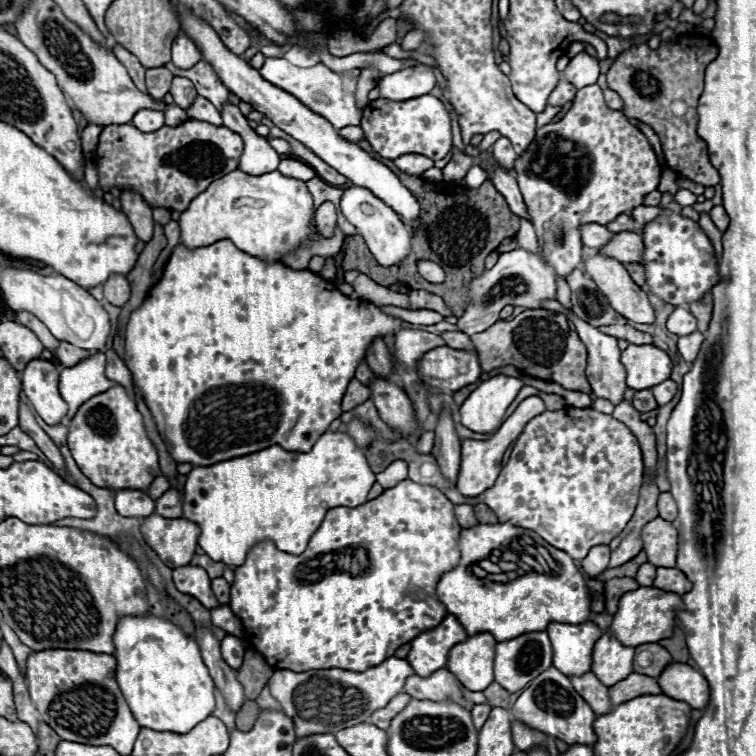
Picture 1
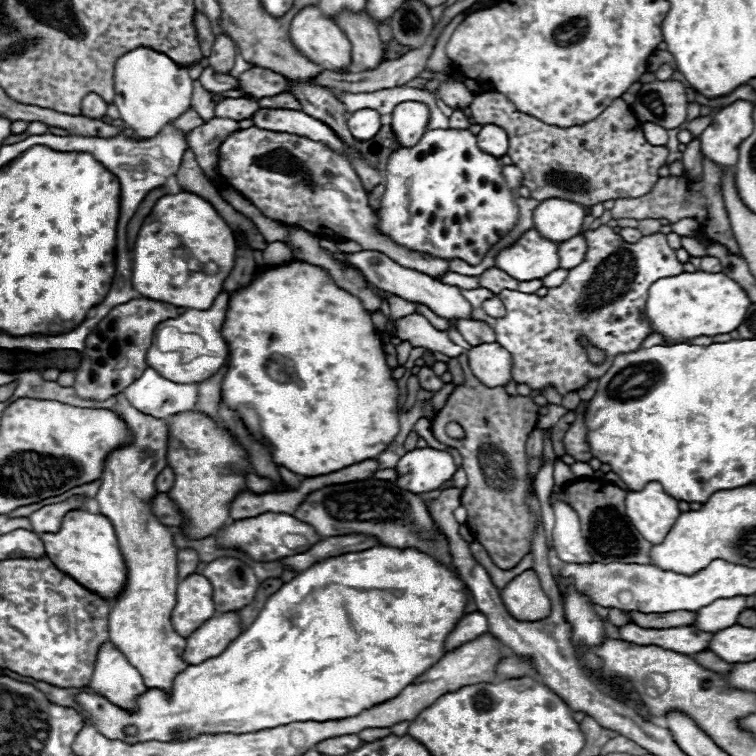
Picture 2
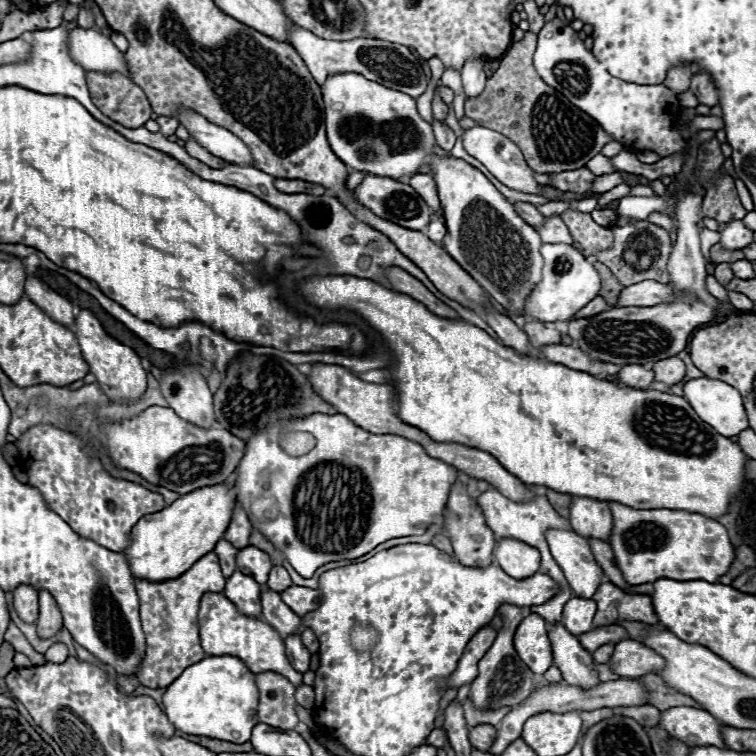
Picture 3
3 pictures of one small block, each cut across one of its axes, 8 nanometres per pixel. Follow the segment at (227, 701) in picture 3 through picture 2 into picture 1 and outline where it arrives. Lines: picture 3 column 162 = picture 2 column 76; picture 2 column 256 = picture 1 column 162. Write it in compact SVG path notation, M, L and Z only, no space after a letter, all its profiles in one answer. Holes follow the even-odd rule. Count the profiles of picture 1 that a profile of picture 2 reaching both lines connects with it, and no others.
M146 614L146 616L120 616L114 632L114 658L116 658L116 682L134 714L140 726L152 728L152 730L162 730L162 732L190 732L200 720L206 720L214 706L214 682L208 674L206 664L202 662L200 656L200 646L192 636L186 636L180 626L174 622Z

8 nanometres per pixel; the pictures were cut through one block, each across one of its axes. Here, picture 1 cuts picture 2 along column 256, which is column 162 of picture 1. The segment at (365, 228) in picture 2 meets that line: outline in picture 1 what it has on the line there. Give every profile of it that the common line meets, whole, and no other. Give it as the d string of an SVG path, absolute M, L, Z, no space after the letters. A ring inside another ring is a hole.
M186 120L186 122L182 122L180 126L163 126L160 130L156 130L156 132L140 132L138 128L134 128L134 126L104 126L104 130L102 130L102 134L100 134L100 142L98 142L98 148L96 148L96 168L98 168L98 184L100 184L100 188L102 188L102 192L110 192L110 188L120 188L120 190L136 190L142 198L144 198L144 202L150 206L150 208L166 208L166 210L176 210L176 212L184 212L186 208L188 208L188 204L200 194L200 192L204 192L204 188L208 188L208 184L212 182L212 180L218 180L220 176L226 176L228 172L232 172L232 170L236 170L238 168L238 160L240 160L240 152L242 152L242 140L240 140L240 136L236 136L236 132L232 132L232 130L228 130L228 128L224 128L224 126L220 126L220 128L216 128L214 124L208 124L208 122L202 122L202 120Z

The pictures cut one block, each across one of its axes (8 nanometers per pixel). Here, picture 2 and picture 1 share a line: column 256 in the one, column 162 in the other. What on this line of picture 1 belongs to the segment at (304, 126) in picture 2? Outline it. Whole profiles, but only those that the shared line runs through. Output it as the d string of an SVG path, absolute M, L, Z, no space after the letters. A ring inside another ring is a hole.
M140 110L130 122L132 126L140 128L142 132L156 132L164 126L164 112L160 110Z

